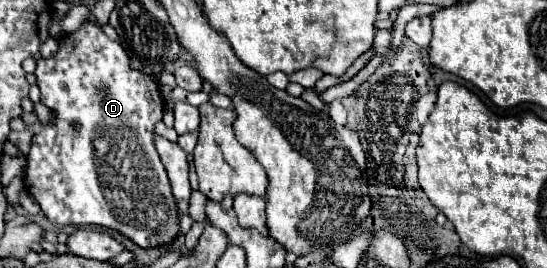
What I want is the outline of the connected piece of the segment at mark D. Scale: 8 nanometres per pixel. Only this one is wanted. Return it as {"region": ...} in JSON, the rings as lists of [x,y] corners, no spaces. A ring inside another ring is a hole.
{"region":[[[88,23],[82,29],[70,33],[70,39],[66,41],[66,45],[60,45],[60,51],[56,53],[56,57],[54,59],[46,59],[46,61],[40,59],[34,73],[38,77],[38,87],[42,91],[42,103],[48,105],[50,109],[54,109],[54,113],[56,113],[54,125],[44,125],[44,129],[34,135],[32,149],[28,153],[26,175],[24,175],[26,189],[38,201],[38,205],[42,207],[42,213],[56,225],[74,225],[74,227],[100,225],[100,227],[106,227],[106,229],[120,231],[122,235],[126,235],[128,239],[132,239],[136,245],[140,245],[144,249],[172,243],[172,239],[178,235],[178,209],[176,209],[176,201],[174,201],[174,197],[170,193],[170,183],[168,183],[164,165],[160,163],[160,157],[158,157],[156,147],[154,147],[154,127],[162,121],[162,113],[164,113],[164,99],[162,99],[162,91],[160,91],[158,79],[156,77],[148,77],[140,69],[132,69],[130,57],[126,55],[122,45],[112,41],[94,23]],[[74,123],[78,123],[80,129],[74,129]]]}

